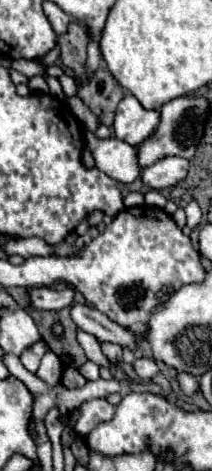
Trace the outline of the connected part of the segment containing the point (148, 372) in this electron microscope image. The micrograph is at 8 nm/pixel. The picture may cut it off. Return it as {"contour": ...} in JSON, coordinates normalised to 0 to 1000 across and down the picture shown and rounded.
{"contour":[[[642,762],[632,766],[632,783],[642,783],[642,792],[651,792],[651,800],[670,809],[708,809],[755,788],[726,762]]]}

